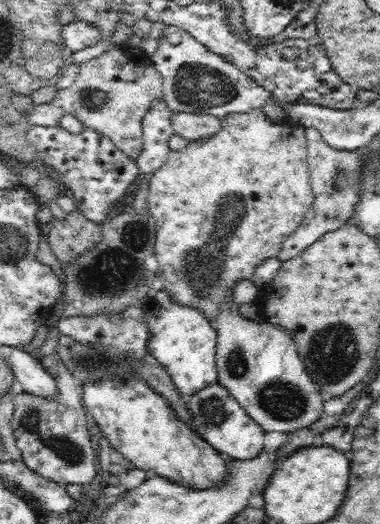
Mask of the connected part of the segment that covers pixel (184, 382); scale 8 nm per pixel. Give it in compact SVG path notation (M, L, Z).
M149 286L146 301L144 309L151 335L149 352L164 366L176 389L184 396L192 396L216 384L217 331L210 319L196 307L178 305L172 301L166 289L155 290Z

